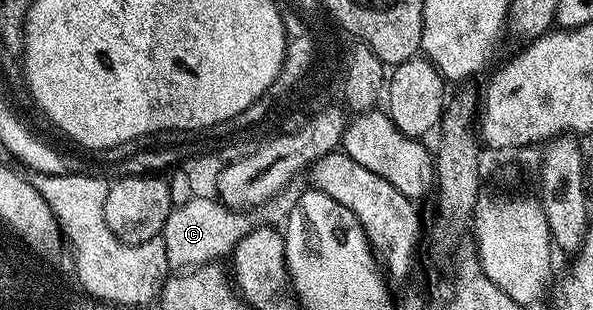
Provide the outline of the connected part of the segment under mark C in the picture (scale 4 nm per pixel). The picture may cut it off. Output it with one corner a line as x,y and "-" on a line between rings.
303,173
295,176
281,193
272,196
263,206
256,206
249,211
229,209
227,205
221,204
217,198
210,195
193,195
186,203
173,206
161,233
171,270
188,271
211,264
219,260
220,255
229,256
236,249
238,242
256,229
283,229
289,223
290,212
294,211
298,200
310,188
311,176

